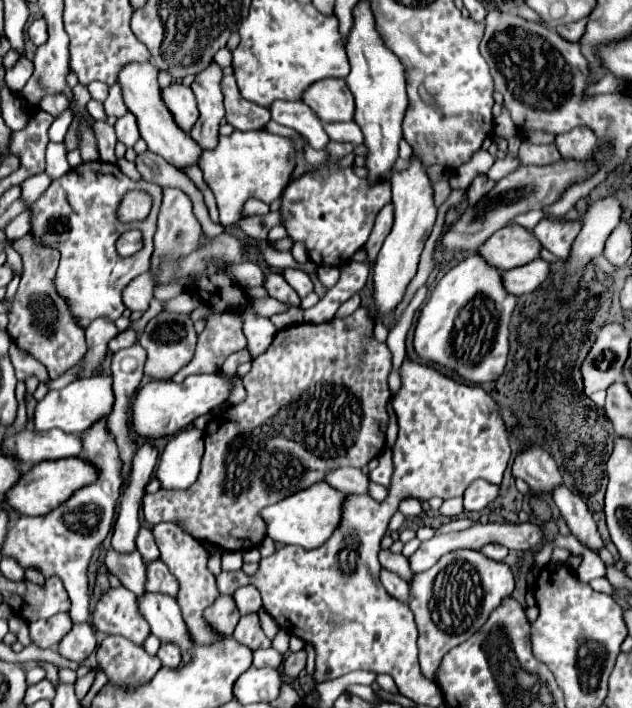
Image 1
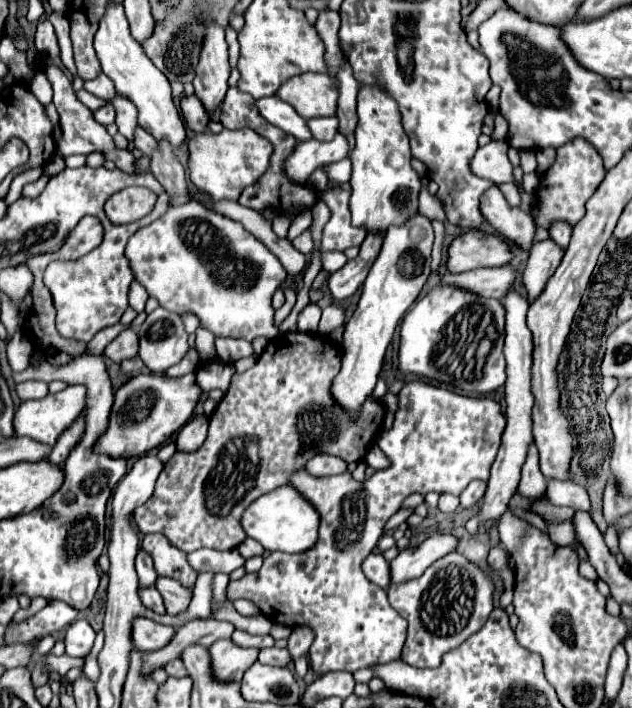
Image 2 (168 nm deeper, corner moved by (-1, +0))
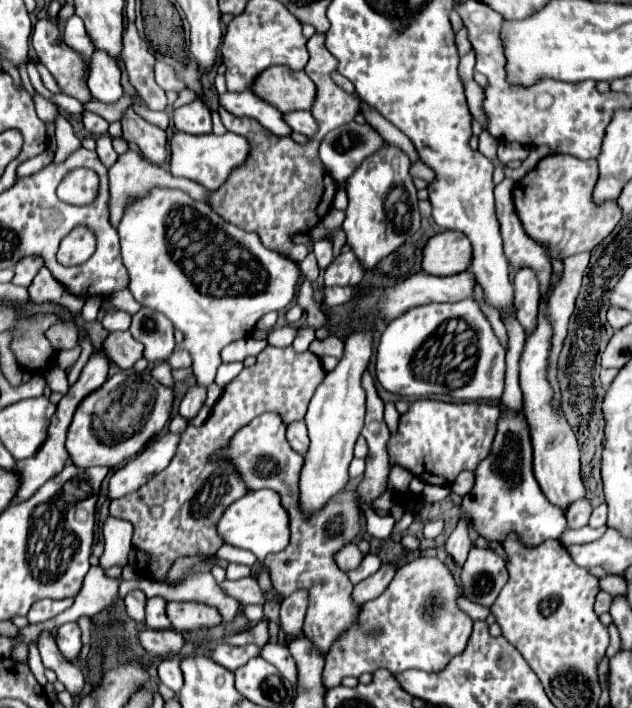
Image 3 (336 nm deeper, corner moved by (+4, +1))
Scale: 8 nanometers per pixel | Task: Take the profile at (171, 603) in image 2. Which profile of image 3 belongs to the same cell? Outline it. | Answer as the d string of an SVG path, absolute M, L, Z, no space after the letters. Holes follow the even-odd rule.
M168 602L166 604L166 616L176 630L196 632L206 630L222 622L222 616L216 608L210 608L206 604L196 602Z

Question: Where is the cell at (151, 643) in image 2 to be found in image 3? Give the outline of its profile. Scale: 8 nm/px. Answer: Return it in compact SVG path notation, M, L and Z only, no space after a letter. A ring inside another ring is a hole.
M144 628L138 632L140 646L152 654L152 656L164 656L164 654L180 654L184 646L184 638L176 630L152 630Z

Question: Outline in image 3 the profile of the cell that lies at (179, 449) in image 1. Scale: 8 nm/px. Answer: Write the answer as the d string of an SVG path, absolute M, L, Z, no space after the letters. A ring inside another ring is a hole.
M192 386L192 388L186 392L186 396L184 396L182 404L180 404L180 416L184 416L184 420L196 418L196 414L198 414L200 408L204 406L204 400L206 400L204 388Z

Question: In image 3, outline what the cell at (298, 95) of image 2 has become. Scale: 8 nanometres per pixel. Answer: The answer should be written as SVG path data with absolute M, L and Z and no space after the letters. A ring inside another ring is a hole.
M284 66L264 70L252 84L252 92L276 106L282 114L292 110L310 110L316 98L316 86L308 74Z

